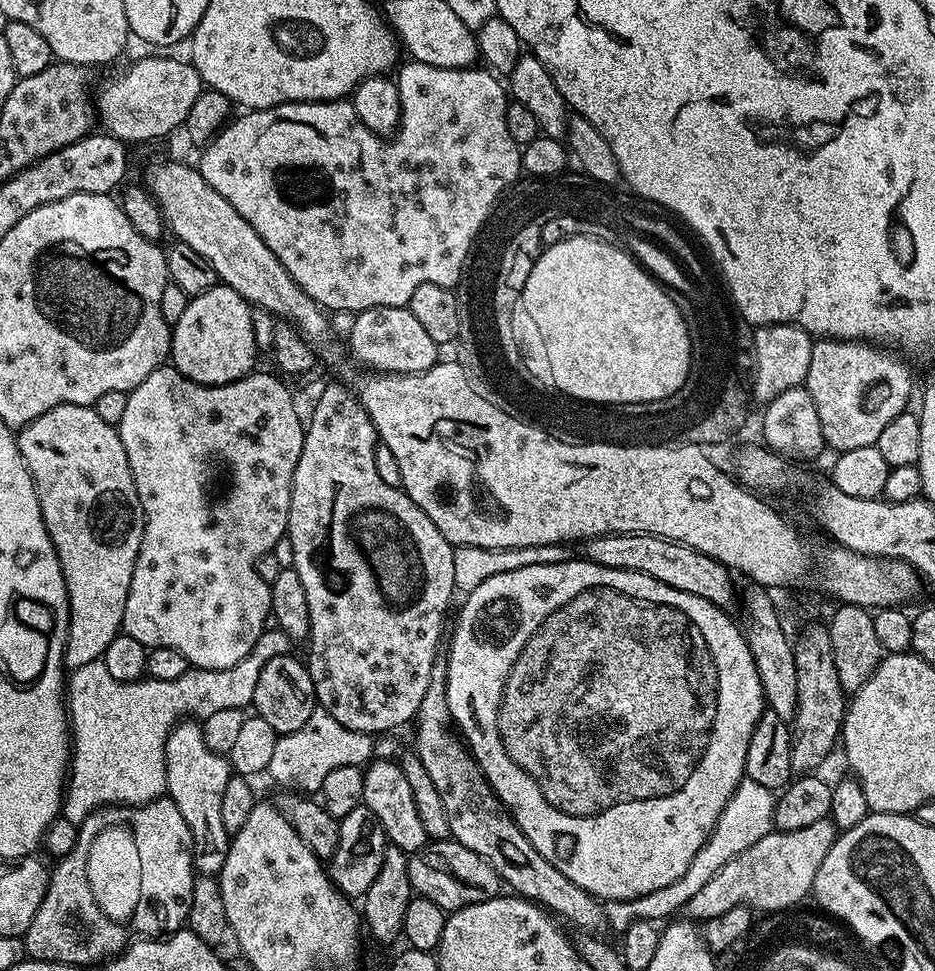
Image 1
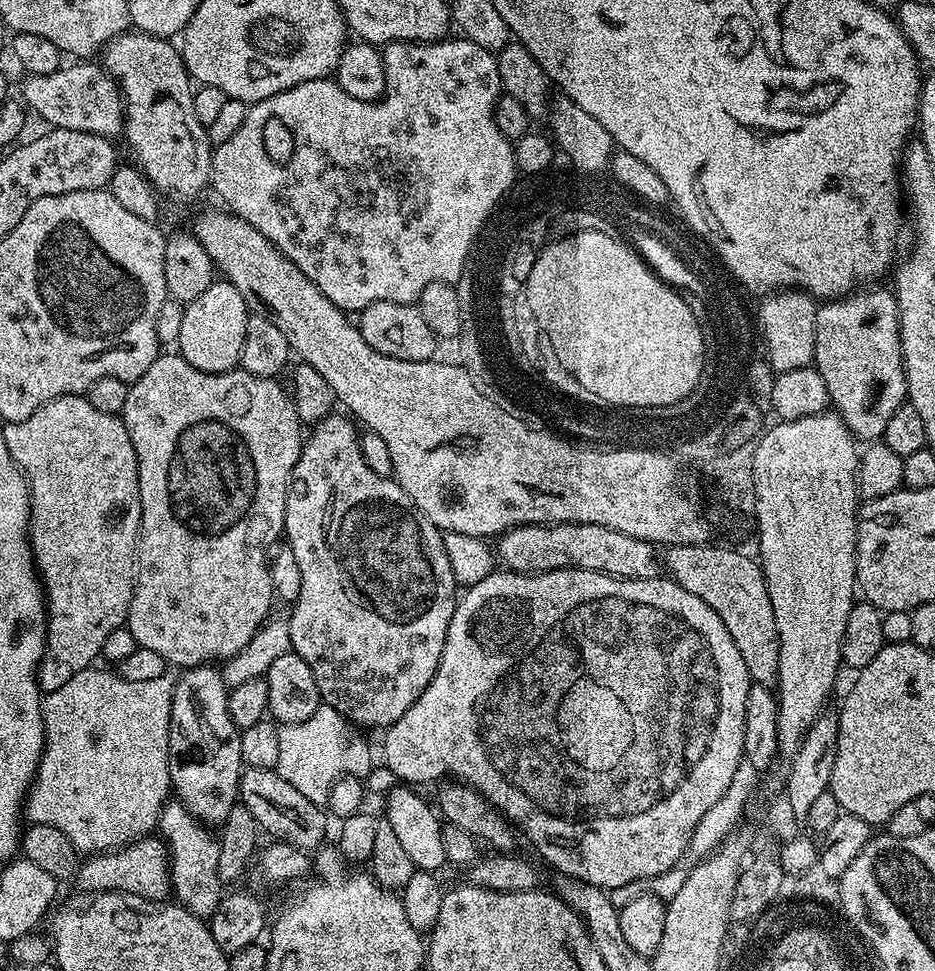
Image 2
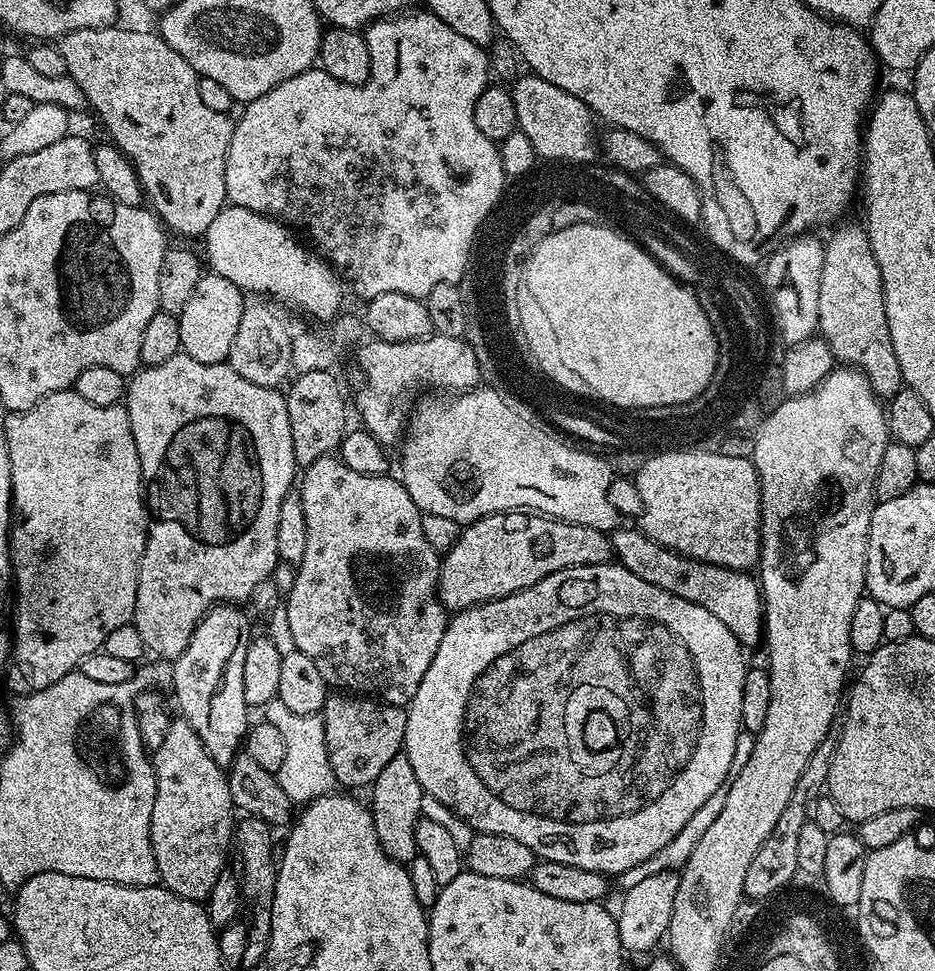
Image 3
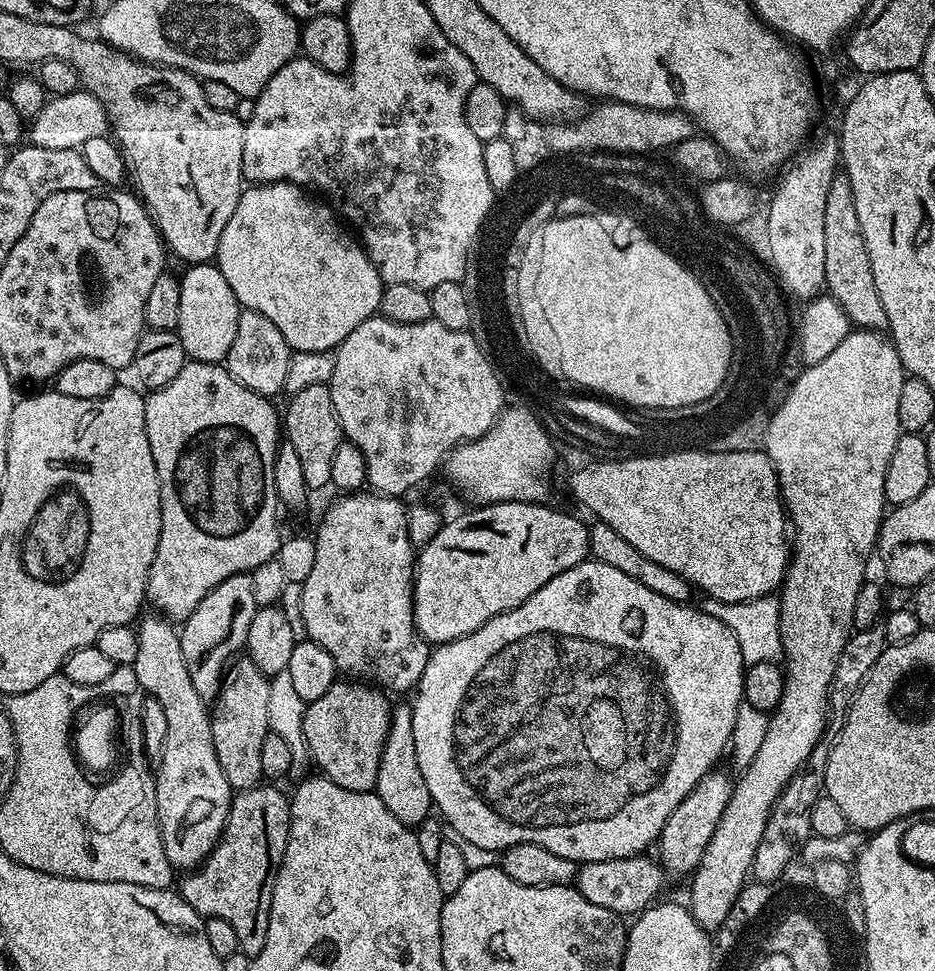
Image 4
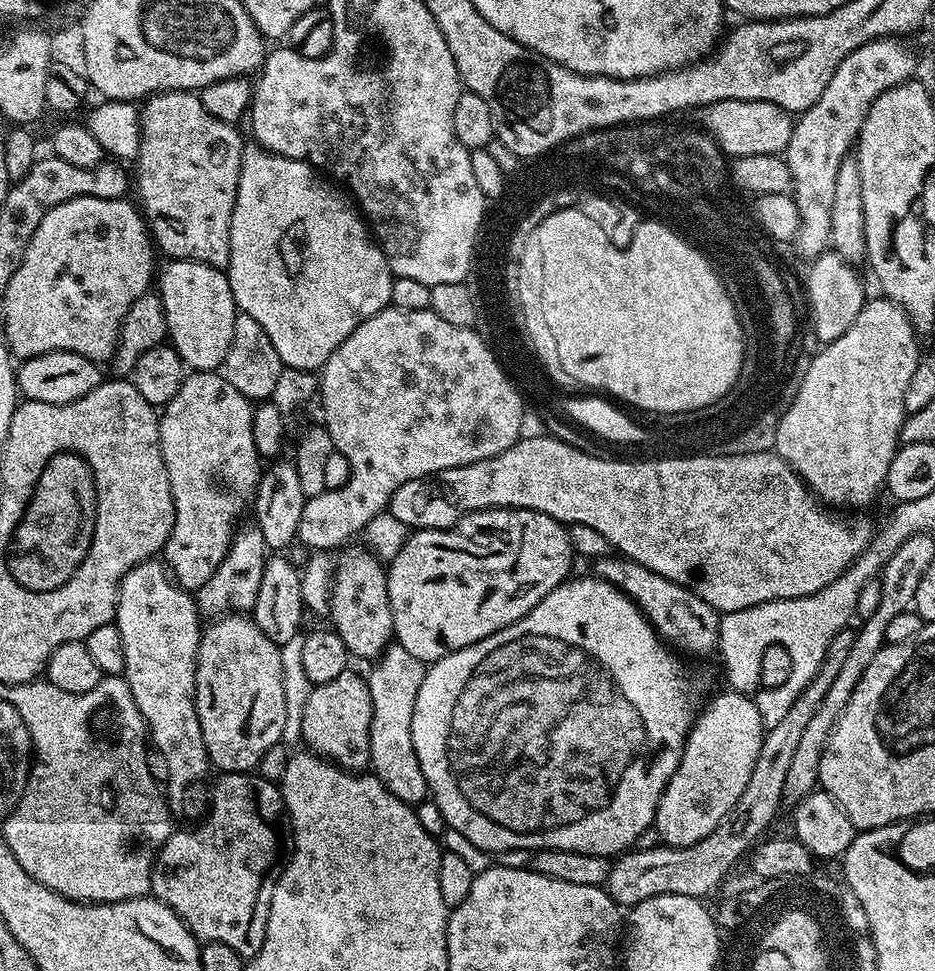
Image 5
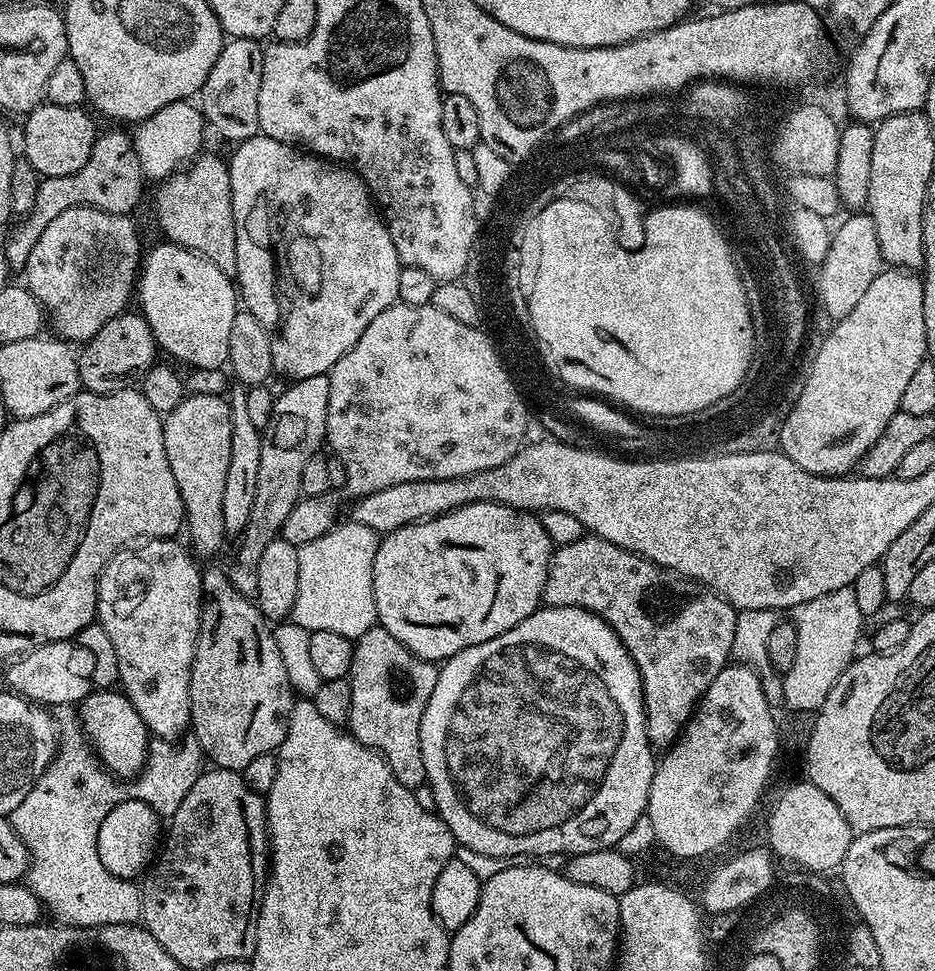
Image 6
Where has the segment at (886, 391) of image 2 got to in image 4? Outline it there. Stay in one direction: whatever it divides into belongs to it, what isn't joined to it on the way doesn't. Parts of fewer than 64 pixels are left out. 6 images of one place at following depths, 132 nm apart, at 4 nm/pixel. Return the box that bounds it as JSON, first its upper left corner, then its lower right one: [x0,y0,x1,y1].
[822,170,887,329]

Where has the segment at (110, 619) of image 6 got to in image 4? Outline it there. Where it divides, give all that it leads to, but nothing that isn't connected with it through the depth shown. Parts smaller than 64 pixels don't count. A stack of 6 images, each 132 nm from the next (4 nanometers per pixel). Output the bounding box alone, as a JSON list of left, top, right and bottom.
[134,615,234,870]

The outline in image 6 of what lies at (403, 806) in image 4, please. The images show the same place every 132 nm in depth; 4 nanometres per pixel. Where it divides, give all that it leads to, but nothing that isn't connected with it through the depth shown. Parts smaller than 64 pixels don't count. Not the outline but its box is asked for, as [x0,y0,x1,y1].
[346,626,440,788]

